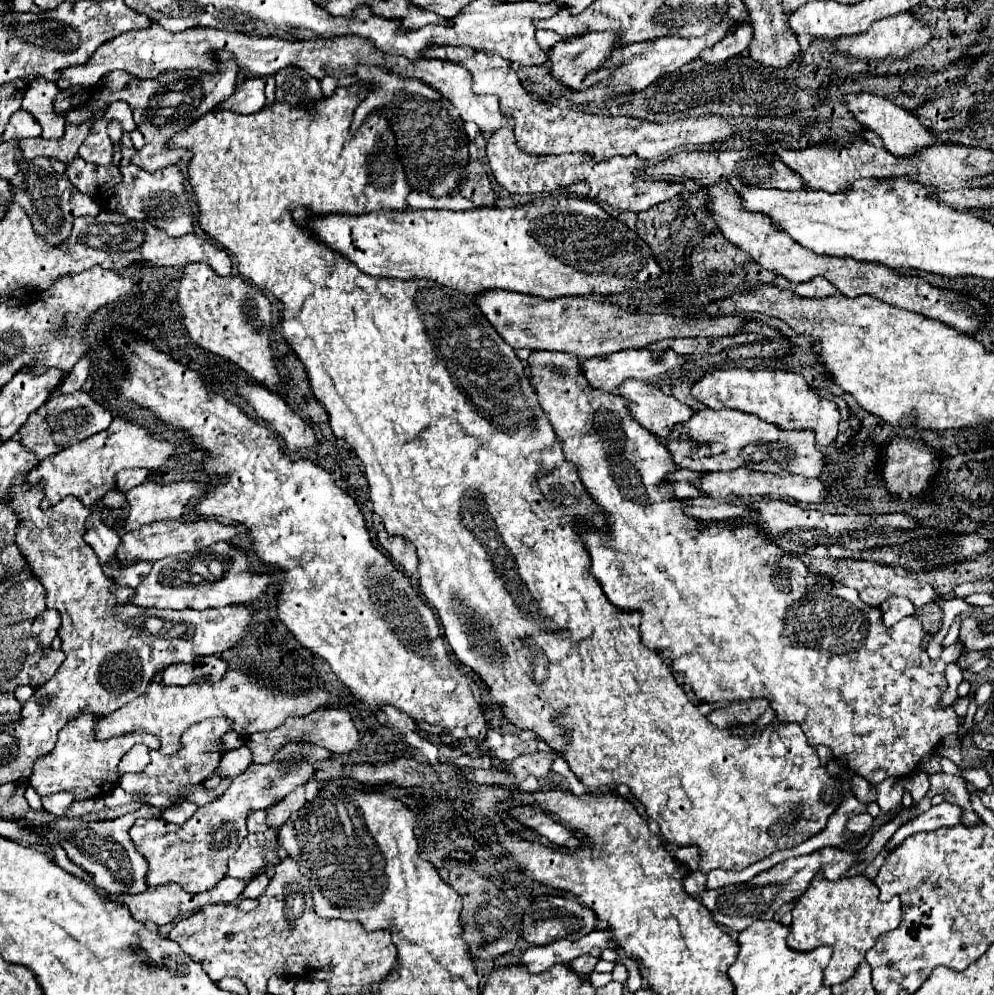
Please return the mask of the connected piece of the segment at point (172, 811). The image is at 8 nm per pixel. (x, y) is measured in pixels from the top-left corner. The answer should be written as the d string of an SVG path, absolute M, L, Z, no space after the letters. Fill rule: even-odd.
M183 802L183 804L177 804L177 806L164 809L161 814L161 819L171 824L183 824L185 820L189 820L195 814L195 810L197 810L195 804Z

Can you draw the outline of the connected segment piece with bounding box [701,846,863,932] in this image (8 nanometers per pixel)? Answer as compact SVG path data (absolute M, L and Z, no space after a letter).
M837 846L821 848L821 850L815 850L807 856L797 856L797 858L791 858L787 862L781 862L781 864L773 866L771 870L757 874L749 882L731 884L731 886L723 886L723 888L717 888L717 890L705 890L701 894L701 902L715 916L717 924L721 924L729 930L741 932L741 930L749 928L755 920L771 920L775 916L775 912L785 902L791 902L793 898L799 898L807 890L807 886L811 884L811 880L815 878L817 872L825 872L827 880L843 878L853 866L859 864L861 854L863 854L863 850L853 852L851 848L841 850Z

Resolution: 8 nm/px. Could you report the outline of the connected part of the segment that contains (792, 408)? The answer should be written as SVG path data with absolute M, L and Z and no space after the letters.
M717 370L703 376L691 390L693 398L701 400L707 408L733 408L759 416L765 422L773 422L783 430L815 430L815 442L829 446L837 436L837 424L841 420L839 410L833 402L817 396L803 376L785 370Z

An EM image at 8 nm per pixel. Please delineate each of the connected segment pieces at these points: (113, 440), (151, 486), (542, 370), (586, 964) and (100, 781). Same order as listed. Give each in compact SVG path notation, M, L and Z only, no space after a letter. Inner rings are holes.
M113 418L111 426L83 444L73 444L71 448L63 448L61 452L47 456L41 460L27 476L31 486L39 486L49 504L57 504L63 496L75 496L85 506L91 506L95 500L103 498L107 492L117 490L115 476L121 470L145 468L157 470L165 464L165 460L175 452L175 444L161 438L161 434L151 432L135 420Z
M147 480L127 492L127 530L155 520L183 516L187 504L205 494L203 482L155 482Z
M533 350L529 352L525 364L531 368L531 376L529 382L539 398L541 408L545 410L553 432L561 444L561 450L565 454L565 460L571 462L579 474L581 484L585 486L585 490L589 492L589 496L593 498L593 502L599 506L601 514L607 518L607 526L605 528L593 528L589 524L577 524L577 532L591 556L591 574L601 582L603 592L607 594L607 598L621 610L641 610L643 612L643 622L641 622L641 640L647 648L653 650L663 650L669 648L671 650L671 668L679 674L683 674L683 682L689 684L695 692L695 696L707 704L717 702L719 708L723 708L729 700L735 698L743 698L743 700L751 700L751 698L769 698L771 708L777 712L777 720L779 722L797 722L805 736L807 742L811 746L829 746L833 750L833 756L837 760L841 760L849 770L857 772L859 776L863 776L865 780L869 780L871 784L879 784L885 778L899 778L899 776L907 776L911 772L917 770L917 762L923 754L933 752L941 738L945 734L953 734L959 732L959 722L957 722L957 714L953 712L953 708L941 710L937 706L941 694L947 688L945 682L945 668L953 662L957 662L959 654L963 652L963 644L955 642L951 646L943 646L943 652L937 660L931 660L925 652L925 638L927 638L927 628L923 626L923 620L919 616L907 616L901 622L897 622L895 626L887 628L881 620L881 610L867 606L861 602L859 594L853 588L841 586L831 582L829 578L825 578L823 574L811 572L803 558L799 554L789 554L783 552L767 532L763 532L761 528L755 528L755 524L737 524L737 520L711 520L705 522L703 528L699 528L701 520L693 518L691 514L685 514L687 508L687 500L679 500L673 494L673 486L675 482L667 482L667 474L675 472L677 464L673 462L673 456L669 452L669 448L665 444L661 444L661 440L647 432L633 416L631 412L627 412L627 400L623 396L617 394L607 394L601 392L599 388L593 388L589 384L589 380L583 374L581 362L573 352L547 352L547 350Z
M579 956L579 958L571 960L571 968L581 976L593 972L593 956Z
M83 716L79 720L73 720L73 724L63 726L55 748L49 754L35 760L29 782L41 798L57 792L69 792L75 796L75 800L105 796L109 790L117 786L117 780L119 780L117 764L127 750L131 750L135 744L147 744L147 746L153 746L153 750L159 748L159 740L155 740L155 736L145 732L99 742L93 738L95 720L97 716Z

